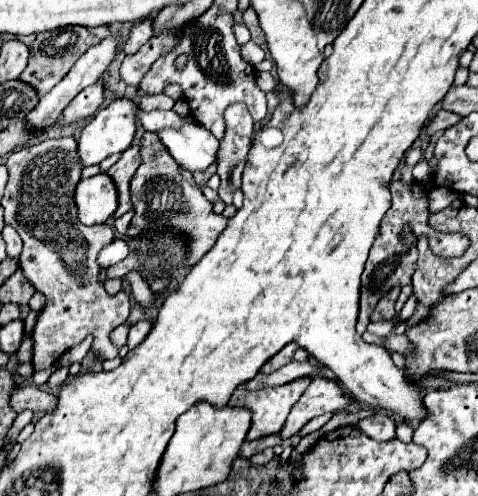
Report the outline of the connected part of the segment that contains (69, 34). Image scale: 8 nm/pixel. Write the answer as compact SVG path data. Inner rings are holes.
M61 26L61 28L55 28L51 32L23 36L19 40L31 48L29 66L23 70L23 74L19 78L33 84L37 88L39 96L47 94L71 70L71 66L81 58L81 54L85 54L85 50L95 44L95 36L83 26Z

